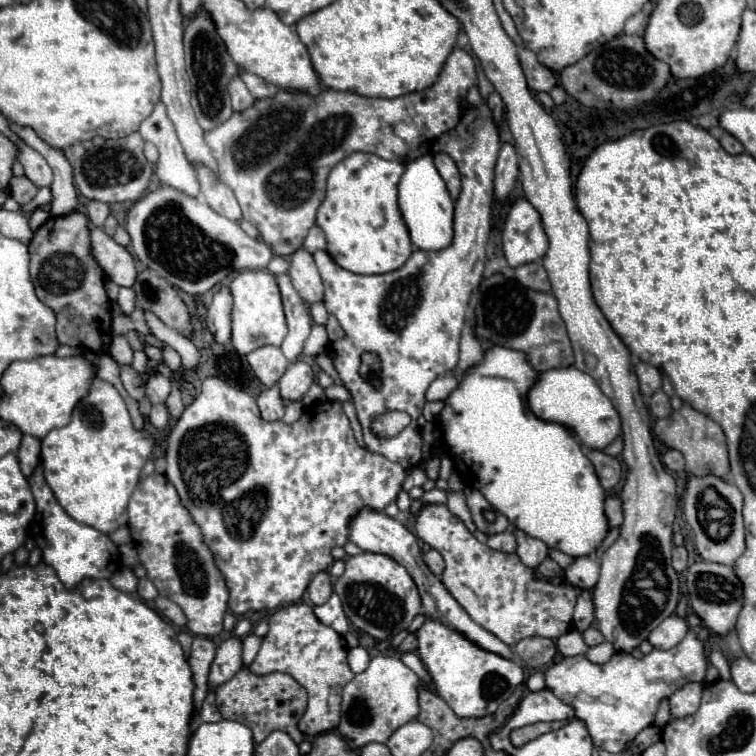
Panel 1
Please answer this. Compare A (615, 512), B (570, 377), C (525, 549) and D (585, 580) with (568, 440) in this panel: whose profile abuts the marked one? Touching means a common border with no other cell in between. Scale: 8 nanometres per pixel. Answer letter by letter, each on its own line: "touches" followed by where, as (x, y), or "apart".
A: touches (604, 512)
B: touches (549, 420)
C: touches (532, 536)
D: touches (583, 555)

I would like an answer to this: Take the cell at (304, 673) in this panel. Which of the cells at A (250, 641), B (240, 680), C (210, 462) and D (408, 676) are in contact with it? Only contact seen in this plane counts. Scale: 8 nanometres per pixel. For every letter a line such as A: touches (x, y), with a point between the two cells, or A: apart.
A: touches (256, 653)
B: touches (298, 684)
C: touches (284, 605)
D: touches (341, 701)

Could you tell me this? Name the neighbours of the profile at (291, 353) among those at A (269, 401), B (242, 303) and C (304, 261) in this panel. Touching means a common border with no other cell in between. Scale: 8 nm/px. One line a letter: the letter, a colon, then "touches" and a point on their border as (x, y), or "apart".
A: apart
B: touches (283, 309)
C: touches (296, 290)

